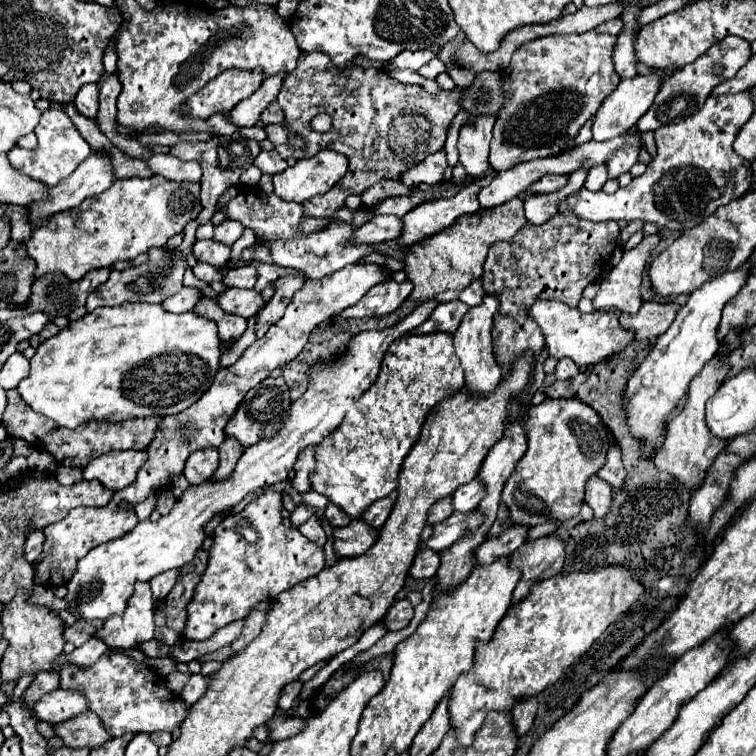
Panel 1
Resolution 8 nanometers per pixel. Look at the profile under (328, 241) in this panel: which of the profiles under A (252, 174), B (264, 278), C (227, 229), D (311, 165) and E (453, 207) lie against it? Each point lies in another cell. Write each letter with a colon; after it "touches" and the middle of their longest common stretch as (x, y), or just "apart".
A: touches (247, 186)
B: touches (288, 267)
C: touches (236, 220)
D: touches (287, 200)
E: touches (400, 245)

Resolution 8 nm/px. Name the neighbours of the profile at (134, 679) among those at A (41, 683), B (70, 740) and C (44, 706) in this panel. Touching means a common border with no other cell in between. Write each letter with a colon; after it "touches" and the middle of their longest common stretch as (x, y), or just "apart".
A: touches (59, 677)
B: touches (100, 722)
C: touches (78, 692)

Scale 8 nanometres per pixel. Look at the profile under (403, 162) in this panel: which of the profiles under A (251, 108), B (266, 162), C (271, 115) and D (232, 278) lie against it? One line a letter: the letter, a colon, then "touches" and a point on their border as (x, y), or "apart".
A: touches (282, 85)
B: touches (280, 153)
C: touches (282, 112)
D: apart

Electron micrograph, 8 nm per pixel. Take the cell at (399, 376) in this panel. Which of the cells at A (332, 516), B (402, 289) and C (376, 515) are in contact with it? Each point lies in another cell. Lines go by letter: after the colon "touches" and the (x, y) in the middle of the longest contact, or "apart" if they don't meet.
A: touches (342, 509)
B: apart
C: touches (377, 500)

